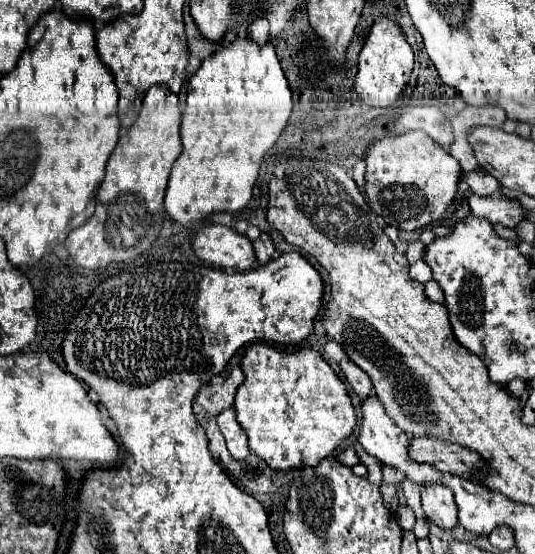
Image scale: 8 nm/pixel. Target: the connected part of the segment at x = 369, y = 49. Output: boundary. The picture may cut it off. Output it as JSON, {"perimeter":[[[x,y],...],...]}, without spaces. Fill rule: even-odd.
{"perimeter":[[[389,19],[377,21],[369,37],[361,49],[359,55],[359,71],[355,77],[355,91],[369,107],[391,107],[397,103],[401,91],[405,89],[409,75],[413,71],[413,51],[405,37],[399,31],[399,25],[395,25]]]}

